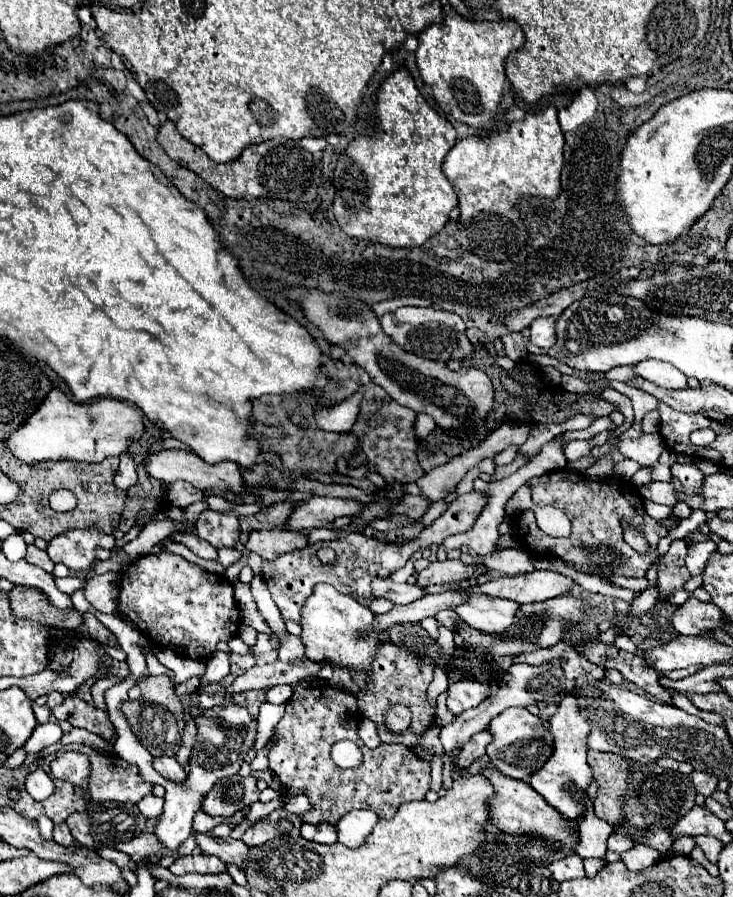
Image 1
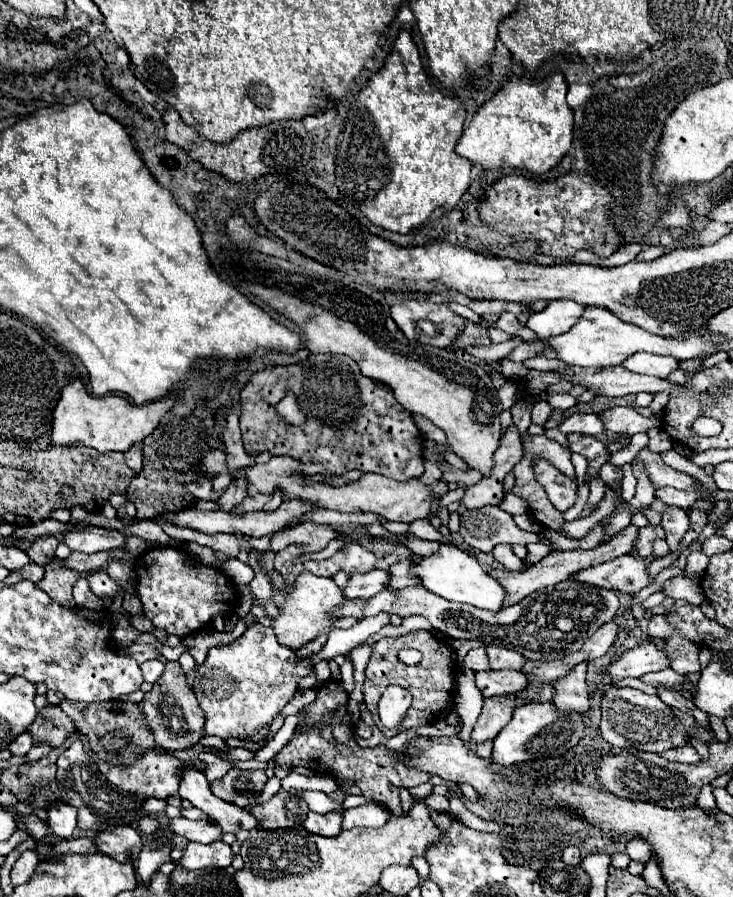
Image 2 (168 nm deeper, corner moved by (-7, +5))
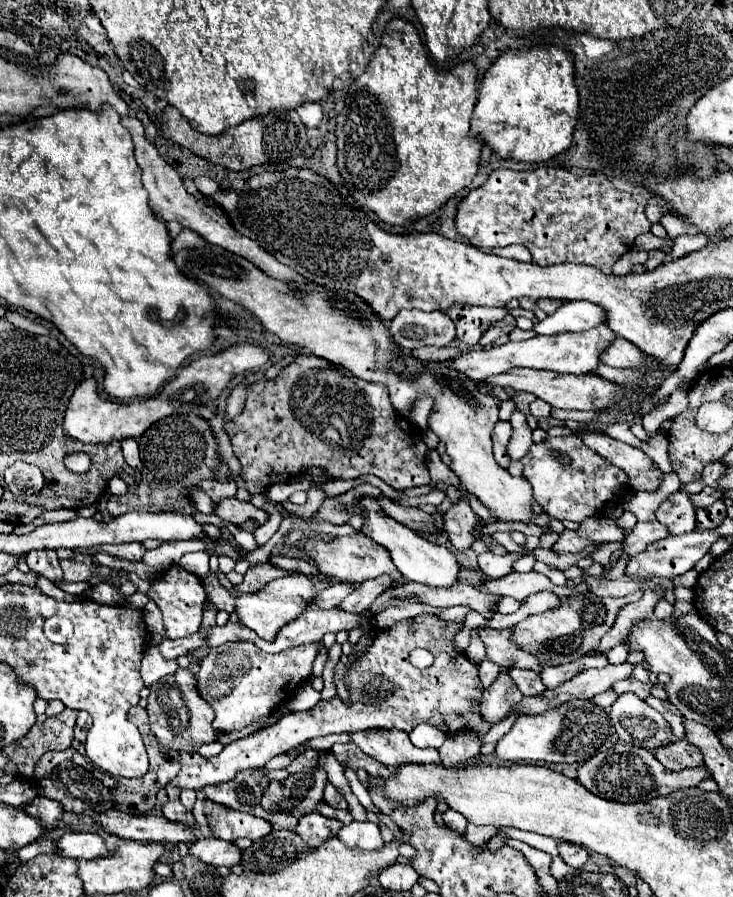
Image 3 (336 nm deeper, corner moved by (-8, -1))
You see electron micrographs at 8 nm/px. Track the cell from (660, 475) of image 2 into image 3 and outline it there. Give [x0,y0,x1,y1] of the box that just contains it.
[576,432,664,492]

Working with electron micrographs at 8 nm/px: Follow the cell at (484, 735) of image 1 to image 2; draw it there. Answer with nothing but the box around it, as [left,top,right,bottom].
[471,694,517,744]

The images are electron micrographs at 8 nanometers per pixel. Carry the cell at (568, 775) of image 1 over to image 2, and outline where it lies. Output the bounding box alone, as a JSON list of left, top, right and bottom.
[553,662,589,712]

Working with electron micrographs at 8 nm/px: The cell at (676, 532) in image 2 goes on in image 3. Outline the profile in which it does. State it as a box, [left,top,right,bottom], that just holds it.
[656,492,696,536]

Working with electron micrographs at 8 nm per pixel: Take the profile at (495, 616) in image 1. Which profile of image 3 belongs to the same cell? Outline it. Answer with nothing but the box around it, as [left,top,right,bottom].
[360,496,460,588]

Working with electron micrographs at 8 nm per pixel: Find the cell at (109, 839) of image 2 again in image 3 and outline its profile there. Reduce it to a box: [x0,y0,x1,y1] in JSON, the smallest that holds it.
[56,832,114,860]

